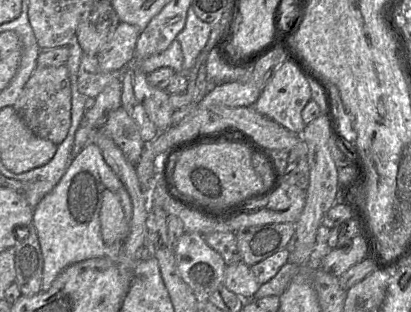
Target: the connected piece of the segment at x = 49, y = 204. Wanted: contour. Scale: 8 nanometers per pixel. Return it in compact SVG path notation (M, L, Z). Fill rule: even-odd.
M88 143L72 161L54 189L34 207L33 225L44 260L42 291L49 290L57 276L72 264L92 258L117 261L130 231L132 214L133 208L127 189L105 162L98 146Z

